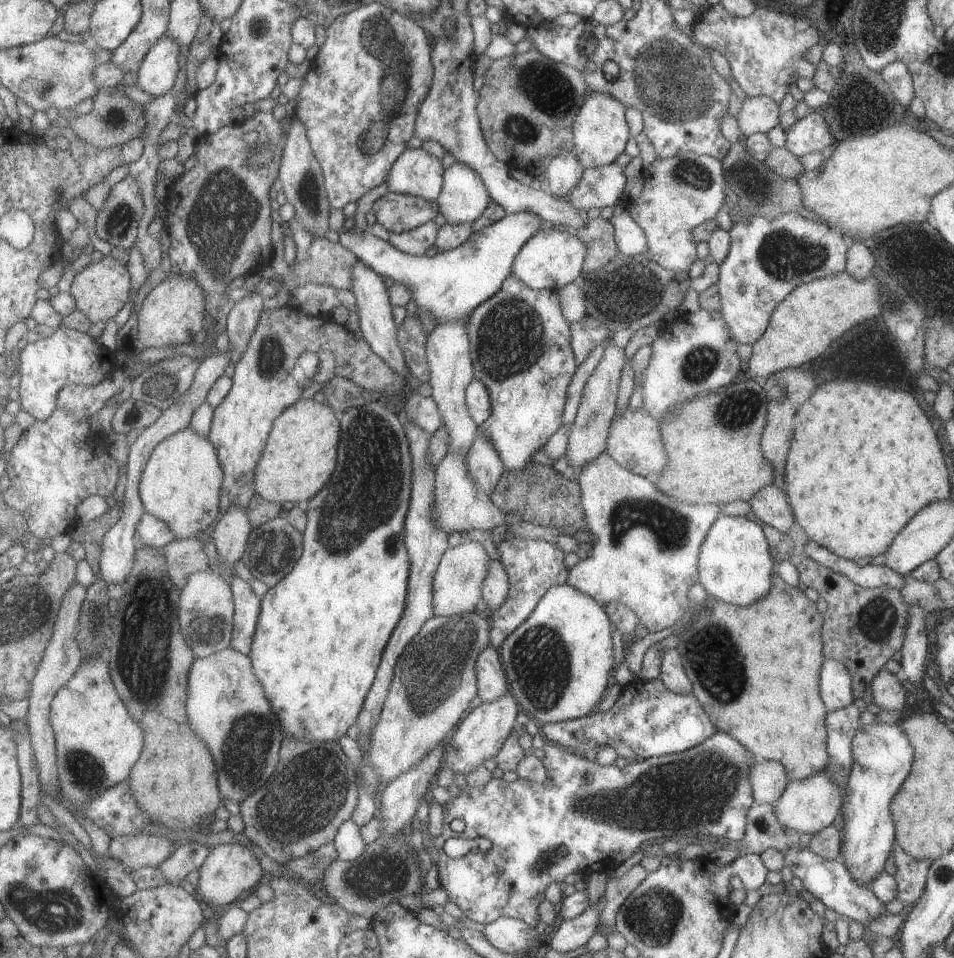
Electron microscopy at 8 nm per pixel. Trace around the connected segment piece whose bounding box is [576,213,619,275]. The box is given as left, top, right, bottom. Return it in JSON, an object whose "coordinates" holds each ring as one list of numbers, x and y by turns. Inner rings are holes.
{"coordinates":[[593,213,586,228,580,228,576,232,579,238,587,242,585,275,603,268,619,252,615,242,614,228,608,219]]}

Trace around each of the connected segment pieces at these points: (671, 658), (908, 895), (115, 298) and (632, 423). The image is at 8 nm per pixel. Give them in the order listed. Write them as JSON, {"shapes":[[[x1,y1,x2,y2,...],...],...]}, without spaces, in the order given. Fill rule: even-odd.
{"shapes":[[[676,647,662,650,660,680,676,693,692,693,691,681,685,674,683,661]],[[898,845,894,846,893,852,896,863,897,898,904,905,914,906,925,892,927,873,932,861,915,860]],[[110,255,104,257,101,262,92,262,77,275,70,292,76,298,79,310,85,311,95,322,98,322,119,316,131,300,133,288,130,267]],[[628,407,622,416,615,418,608,441,607,454,623,468,649,479,660,477,669,464,664,442,658,430,658,422,643,407,639,410,632,410]]]}

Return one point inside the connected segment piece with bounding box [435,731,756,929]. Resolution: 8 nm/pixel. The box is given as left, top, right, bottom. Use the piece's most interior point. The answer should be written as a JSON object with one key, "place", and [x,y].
{"place":[591,819]}

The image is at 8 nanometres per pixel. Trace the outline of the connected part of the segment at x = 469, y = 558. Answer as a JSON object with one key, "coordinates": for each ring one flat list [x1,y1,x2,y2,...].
{"coordinates":[[465,538,459,546,451,547,444,556,435,581,436,615,450,617,478,611,478,604,482,600,485,601,485,583,489,578,492,564,492,556,482,542]]}

